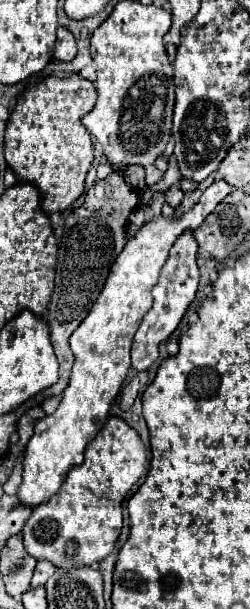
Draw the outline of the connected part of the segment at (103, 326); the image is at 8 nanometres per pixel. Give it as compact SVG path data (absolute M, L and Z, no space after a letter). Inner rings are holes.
M222 179L214 181L202 193L200 201L192 207L192 211L186 211L180 217L160 215L156 219L150 219L136 231L136 235L128 237L126 247L116 257L110 269L102 293L98 295L86 319L70 337L70 347L76 361L72 367L70 385L62 393L64 399L52 415L46 415L36 423L34 435L26 445L24 481L18 489L22 505L36 507L48 501L54 493L58 493L68 471L74 465L82 465L86 445L96 437L100 427L106 423L108 411L128 375L132 337L142 317L152 307L152 287L158 283L170 247L182 233L196 231L228 193L232 193L232 185L228 185Z

